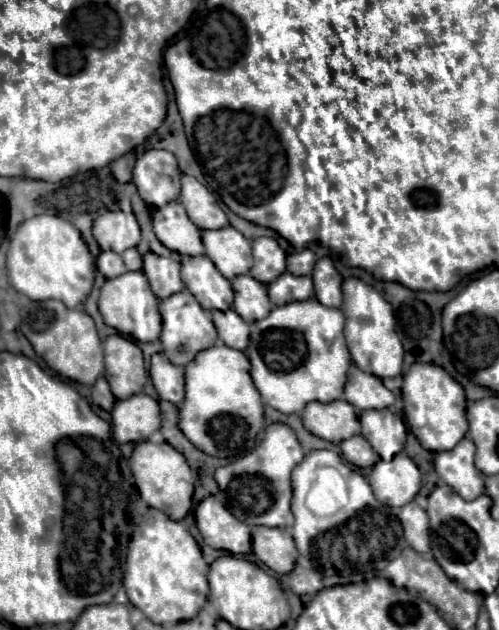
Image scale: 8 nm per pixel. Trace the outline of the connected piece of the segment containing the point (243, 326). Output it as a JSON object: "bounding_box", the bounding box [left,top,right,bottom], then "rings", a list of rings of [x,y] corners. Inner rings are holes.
{"bounding_box":[212,308,250,350],"rings":[[[232,308],[226,310],[226,312],[214,310],[212,312],[212,318],[214,318],[214,326],[218,330],[220,340],[226,346],[232,346],[236,350],[246,350],[250,326]]]}

